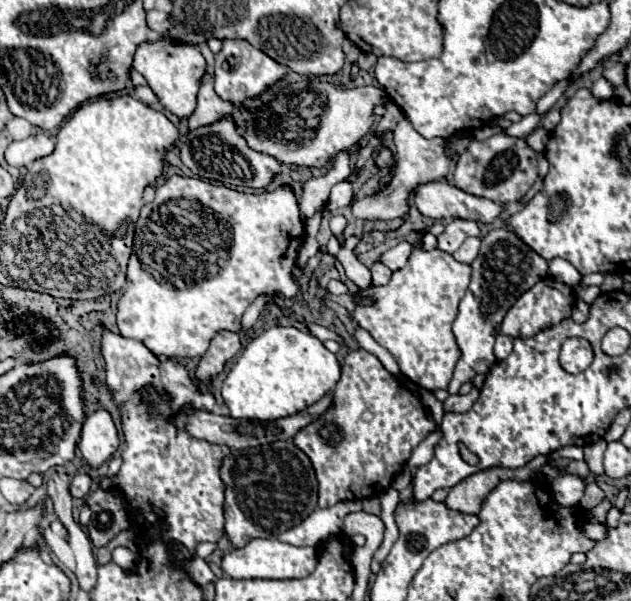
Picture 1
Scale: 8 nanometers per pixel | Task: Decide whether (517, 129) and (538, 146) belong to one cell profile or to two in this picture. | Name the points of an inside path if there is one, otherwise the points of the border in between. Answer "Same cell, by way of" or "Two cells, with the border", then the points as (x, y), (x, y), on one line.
Two cells, with the border (525, 138), (541, 125)

